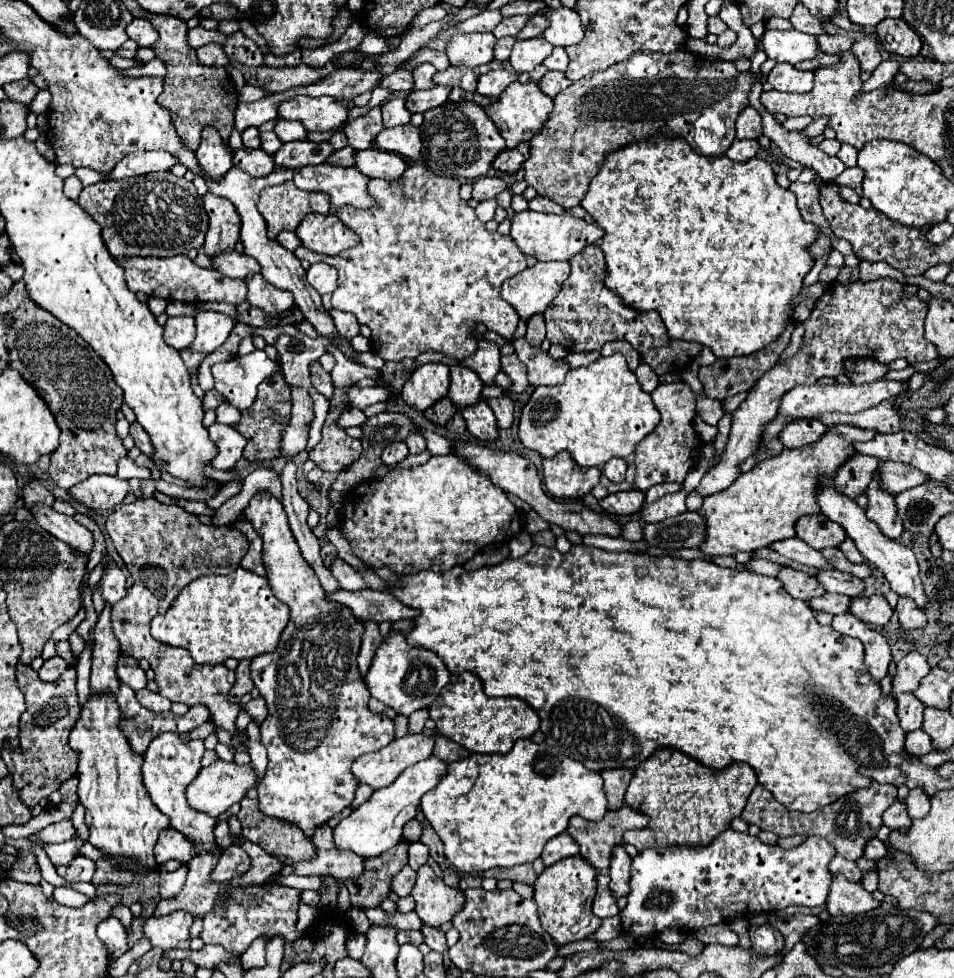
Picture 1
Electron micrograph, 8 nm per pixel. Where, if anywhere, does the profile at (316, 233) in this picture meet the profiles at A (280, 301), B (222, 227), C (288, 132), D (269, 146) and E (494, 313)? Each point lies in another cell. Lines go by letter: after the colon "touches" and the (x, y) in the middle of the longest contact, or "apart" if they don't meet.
A: apart
B: apart
C: apart
D: apart
E: touches (342, 250)

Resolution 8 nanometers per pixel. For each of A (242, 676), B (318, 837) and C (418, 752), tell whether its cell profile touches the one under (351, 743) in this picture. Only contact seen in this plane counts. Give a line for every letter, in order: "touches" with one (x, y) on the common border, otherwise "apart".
A: touches (250, 674)
B: touches (314, 827)
C: touches (364, 754)

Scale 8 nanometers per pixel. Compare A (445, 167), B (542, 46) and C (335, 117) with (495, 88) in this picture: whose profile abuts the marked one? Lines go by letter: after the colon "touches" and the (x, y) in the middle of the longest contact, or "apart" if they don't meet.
A: touches (485, 95)
B: touches (513, 70)
C: apart

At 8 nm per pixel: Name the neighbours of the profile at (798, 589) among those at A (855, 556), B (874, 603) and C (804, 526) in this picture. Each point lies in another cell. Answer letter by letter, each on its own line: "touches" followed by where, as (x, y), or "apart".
A: apart
B: apart
C: apart

